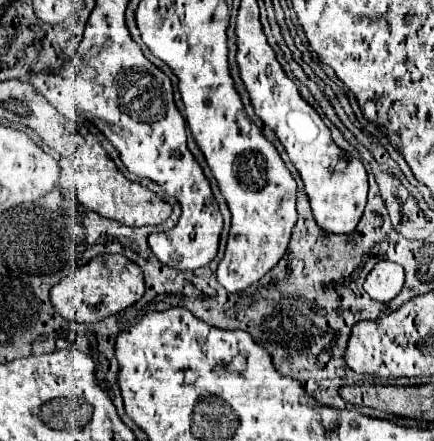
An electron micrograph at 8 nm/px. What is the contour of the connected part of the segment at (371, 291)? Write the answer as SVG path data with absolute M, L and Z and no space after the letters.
M377 262L365 278L365 292L379 302L389 302L403 288L403 268L395 262Z

